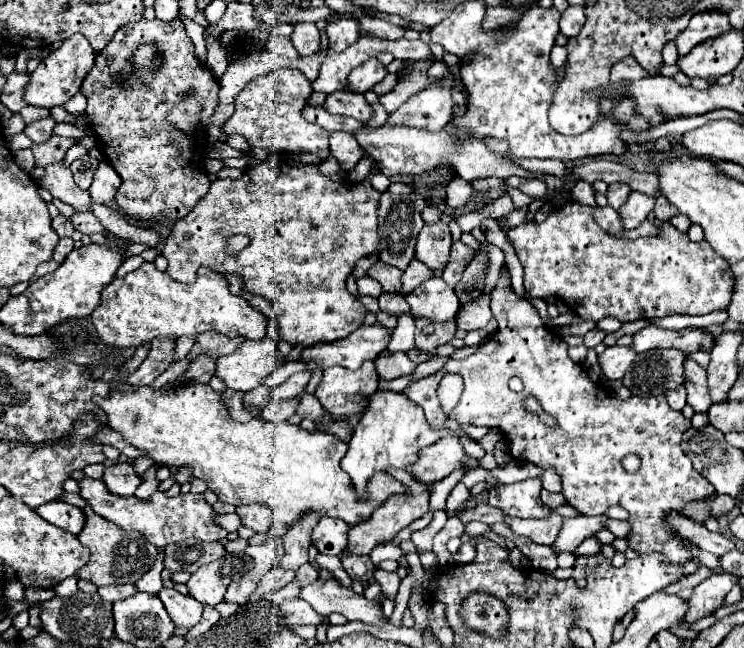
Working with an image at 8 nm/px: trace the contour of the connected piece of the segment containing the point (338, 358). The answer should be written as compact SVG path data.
M378 322L372 326L362 324L346 338L306 348L300 354L300 362L306 364L308 372L314 372L316 368L326 370L330 366L358 370L364 360L376 360L376 356L380 356L380 352L386 350L388 342L390 342L388 328L384 328Z

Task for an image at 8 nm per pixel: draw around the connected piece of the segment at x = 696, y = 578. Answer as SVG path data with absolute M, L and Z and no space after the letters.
M701 565L701 567L692 575L682 577L676 583L671 584L665 588L663 591L667 594L677 594L680 590L685 588L695 588L706 578L710 577L713 574L712 570L706 566Z

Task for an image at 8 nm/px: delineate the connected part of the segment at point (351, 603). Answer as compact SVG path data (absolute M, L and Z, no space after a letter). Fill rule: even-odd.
M318 578L312 584L300 588L300 598L304 598L322 616L338 612L348 620L360 620L364 624L388 624L388 618L382 618L382 608L378 606L378 602L358 596L350 588L340 588L336 580Z

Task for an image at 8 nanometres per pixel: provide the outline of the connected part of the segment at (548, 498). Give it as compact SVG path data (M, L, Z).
M542 490L540 492L540 498L542 498L542 502L548 506L548 508L558 508L560 504L566 504L566 500L564 500L564 496L562 494L550 494L550 492L546 492L546 490Z

